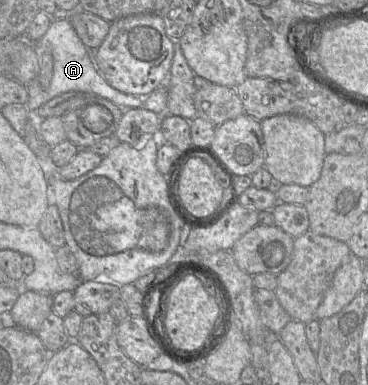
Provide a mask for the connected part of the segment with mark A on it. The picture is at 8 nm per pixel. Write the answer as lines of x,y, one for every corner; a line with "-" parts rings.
69,19
52,21
48,30
43,35
43,37
39,41
34,42
32,44
35,50
37,51
38,55
39,55
39,52
41,51
46,51
46,52
51,53
53,57
53,74
52,74
50,85
46,89
40,86
37,78
29,82
27,85
24,85
28,93
28,102
26,103
26,107
30,112
36,112
36,110
39,107
47,103
49,100
55,98
56,96
59,96
63,93
70,92
70,91
78,91
78,92
93,94
101,98
104,98
122,109
144,108
160,115
167,114
166,108
167,108
167,99
168,99
168,89
166,86
166,82
165,84
161,84
159,87
157,87
148,96
125,94
114,89
105,81
105,79
97,70
97,67
94,63
93,55
91,54
90,49
88,49
83,44
81,39
78,37

